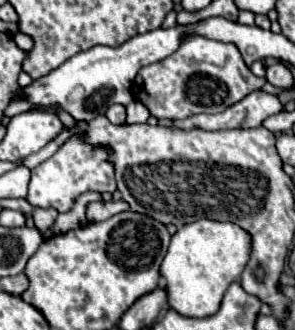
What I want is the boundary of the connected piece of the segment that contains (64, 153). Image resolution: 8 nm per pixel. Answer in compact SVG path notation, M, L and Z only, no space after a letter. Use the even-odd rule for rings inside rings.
M74 133L50 159L32 169L26 199L34 207L52 207L58 213L66 213L74 205L74 199L82 193L88 191L114 193L116 179L114 179L114 163L110 163L110 153L112 153L110 145L92 145L86 141L84 133Z

